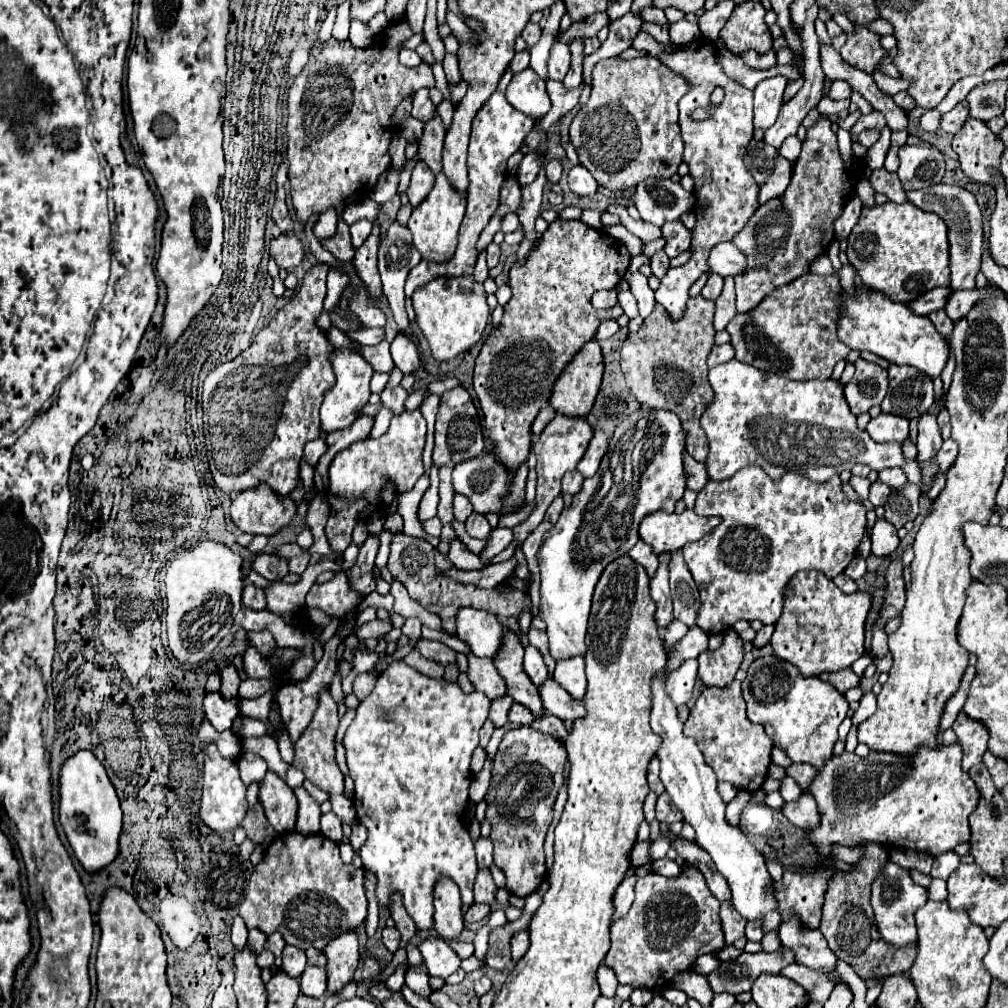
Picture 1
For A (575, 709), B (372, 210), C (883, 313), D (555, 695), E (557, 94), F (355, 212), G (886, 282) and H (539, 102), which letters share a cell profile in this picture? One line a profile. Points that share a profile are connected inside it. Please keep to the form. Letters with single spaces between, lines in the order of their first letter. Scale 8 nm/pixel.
A D
B F
C
E
G
H

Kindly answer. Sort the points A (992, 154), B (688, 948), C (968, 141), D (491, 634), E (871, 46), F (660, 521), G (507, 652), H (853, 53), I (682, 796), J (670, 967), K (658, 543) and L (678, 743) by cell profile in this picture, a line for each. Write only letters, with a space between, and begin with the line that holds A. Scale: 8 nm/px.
A C
B J
D
E H
F K
G
I L

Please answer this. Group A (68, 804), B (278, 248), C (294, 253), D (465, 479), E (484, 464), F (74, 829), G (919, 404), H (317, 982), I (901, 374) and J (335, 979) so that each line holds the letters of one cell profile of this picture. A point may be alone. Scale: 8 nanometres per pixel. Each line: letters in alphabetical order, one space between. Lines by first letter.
A F
B C
D E
G I
H
J

